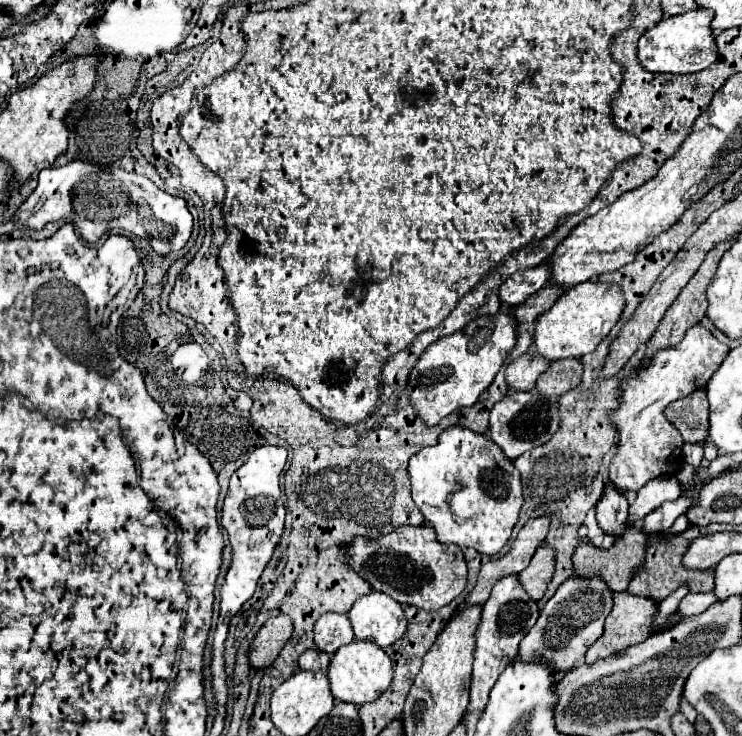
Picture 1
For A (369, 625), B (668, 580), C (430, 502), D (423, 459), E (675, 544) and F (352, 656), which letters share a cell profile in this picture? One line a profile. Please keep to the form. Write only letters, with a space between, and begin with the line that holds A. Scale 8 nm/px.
A
B E
C D
F

